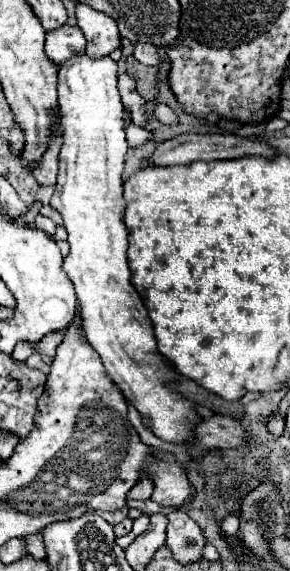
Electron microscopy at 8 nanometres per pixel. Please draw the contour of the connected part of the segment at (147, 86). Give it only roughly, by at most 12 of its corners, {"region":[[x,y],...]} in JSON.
{"region":[[127,58],[127,74],[135,78],[137,92],[153,100],[155,68]]}

